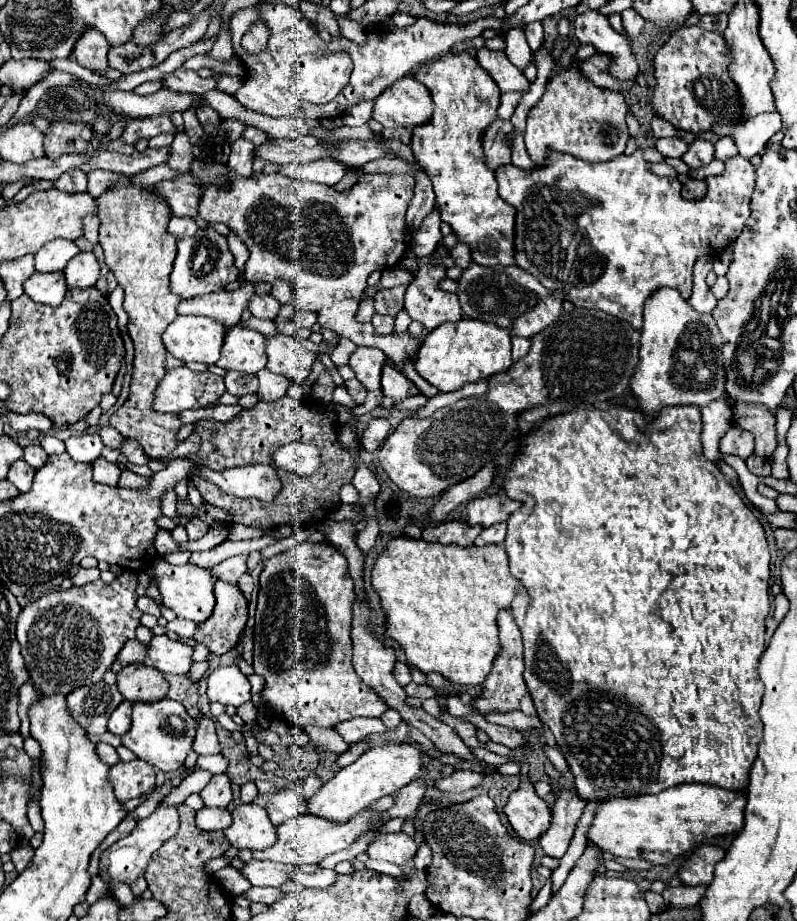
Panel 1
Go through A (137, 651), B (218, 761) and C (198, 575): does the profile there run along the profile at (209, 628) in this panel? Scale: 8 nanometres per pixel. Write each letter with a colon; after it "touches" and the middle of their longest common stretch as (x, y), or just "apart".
A: apart
B: apart
C: touches (215, 601)

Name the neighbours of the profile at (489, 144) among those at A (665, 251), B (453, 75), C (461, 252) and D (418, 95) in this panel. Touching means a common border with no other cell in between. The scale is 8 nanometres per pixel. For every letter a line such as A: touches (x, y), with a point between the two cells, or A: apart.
A: touches (502, 164)
B: touches (484, 159)
C: apart
D: apart

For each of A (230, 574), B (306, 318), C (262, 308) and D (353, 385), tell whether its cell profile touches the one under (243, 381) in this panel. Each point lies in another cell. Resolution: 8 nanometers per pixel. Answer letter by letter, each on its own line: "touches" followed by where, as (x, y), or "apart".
A: apart
B: apart
C: apart
D: apart

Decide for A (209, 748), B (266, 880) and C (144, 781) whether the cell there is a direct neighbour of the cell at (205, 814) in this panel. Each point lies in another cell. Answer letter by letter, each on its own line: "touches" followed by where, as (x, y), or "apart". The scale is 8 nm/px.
A: apart
B: apart
C: apart

